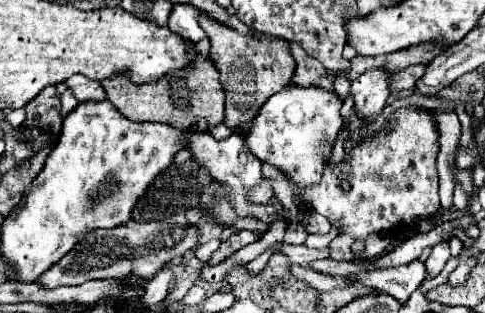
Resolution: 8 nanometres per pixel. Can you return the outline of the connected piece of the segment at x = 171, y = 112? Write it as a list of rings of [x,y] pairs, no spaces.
[[[193,44],[187,46],[187,52],[191,58],[187,68],[181,68],[179,74],[165,74],[165,78],[151,84],[137,86],[135,82],[131,82],[129,74],[115,74],[113,78],[105,78],[105,82],[101,84],[107,92],[107,100],[111,100],[111,104],[123,116],[135,122],[167,122],[181,130],[193,126],[199,118],[205,118],[209,126],[219,124],[225,112],[225,90],[221,88],[217,68],[211,60],[199,56]]]

